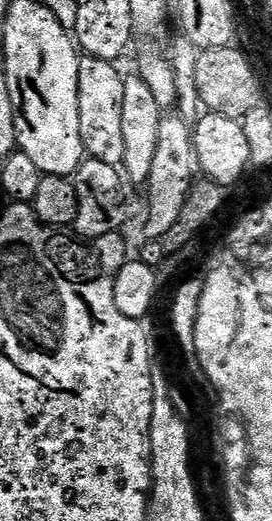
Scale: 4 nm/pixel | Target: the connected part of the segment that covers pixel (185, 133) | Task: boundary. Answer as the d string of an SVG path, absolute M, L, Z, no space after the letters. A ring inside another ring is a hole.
M167 115L161 120L159 145L156 146L147 183L151 201L147 209L147 221L143 225L143 233L147 238L155 241L162 240L169 229L179 221L184 203L200 170L197 151L193 145L192 128L181 118L173 116L175 115Z

